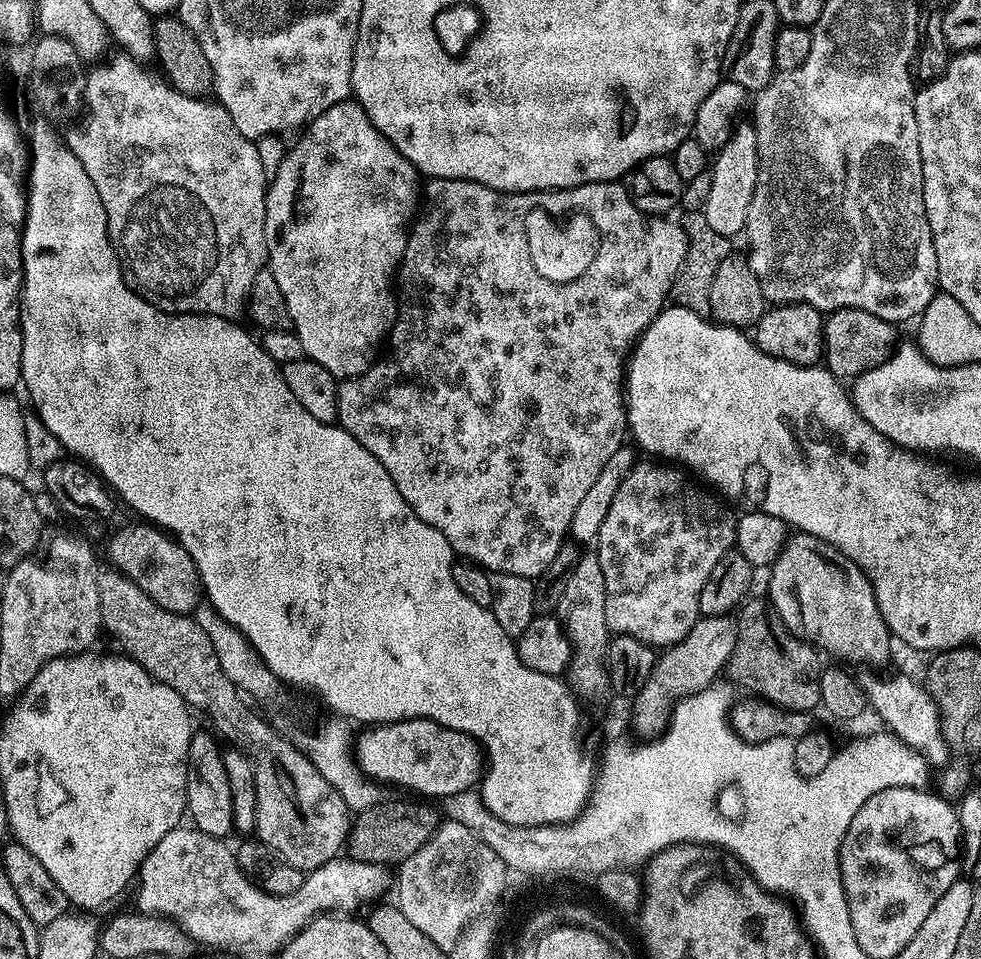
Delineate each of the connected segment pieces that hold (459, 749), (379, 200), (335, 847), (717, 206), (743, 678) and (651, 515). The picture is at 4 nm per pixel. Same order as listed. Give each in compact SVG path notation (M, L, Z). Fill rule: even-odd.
M395 720L392 724L377 724L364 730L364 733L360 732L354 740L355 758L357 763L360 765L365 775L372 778L372 780L379 782L381 785L386 784L397 784L400 788L409 788L412 792L421 792L421 797L432 798L428 796L442 796L441 798L449 798L460 791L466 791L468 789L475 789L478 781L482 776L482 748L477 741L473 740L472 737L467 736L464 732L459 732L453 728L447 728L442 726L438 722L433 720Z
M349 98L341 104L324 108L319 114L311 117L310 123L303 132L304 137L285 154L284 161L277 166L276 177L273 180L271 177L264 193L264 233L268 247L266 268L278 281L278 290L282 290L290 328L298 341L299 351L307 359L318 362L318 366L326 366L326 370L330 370L330 374L334 377L355 378L372 367L378 356L376 351L379 350L380 344L382 348L386 337L392 331L392 325L396 322L398 296L394 291L394 281L398 276L400 259L404 257L406 250L410 221L418 212L416 199L421 199L422 196L422 180L413 164L372 125L370 118L355 99Z
M107 571L96 573L103 631L117 636L123 651L150 673L155 683L170 686L189 709L205 712L211 727L221 737L233 740L233 745L251 760L256 787L254 835L273 848L283 863L293 864L306 874L337 859L350 831L350 811L338 790L322 778L291 740L280 737L254 709L243 704L241 691L218 666L218 654L214 654L210 638L195 618L158 606L123 574Z
M740 122L735 125L732 136L723 148L715 153L714 163L710 168L712 181L710 182L710 198L706 198L702 209L706 222L718 234L729 238L745 231L748 223L748 207L756 189L758 175L758 161L756 159L756 129L751 123Z
M763 599L751 600L739 609L736 641L726 665L726 676L734 683L741 684L748 694L755 694L759 699L783 708L785 712L805 714L811 708L819 709L822 663L816 657L817 649L793 634L785 625L774 623L773 609L766 606Z
M664 462L652 463L656 464L637 463L626 473L594 539L594 555L602 566L604 613L609 633L633 636L644 644L651 644L653 649L663 650L686 638L688 631L701 619L702 586L706 586L710 570L718 566L718 558L733 551L737 517L731 516L711 491L703 492L699 483L691 484L679 467Z

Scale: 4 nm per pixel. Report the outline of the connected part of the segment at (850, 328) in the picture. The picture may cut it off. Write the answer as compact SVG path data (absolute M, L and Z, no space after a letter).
M840 308L837 312L827 313L824 321L823 363L841 382L851 381L863 372L874 370L882 366L897 347L896 328L893 321L866 314L866 310L857 308Z

